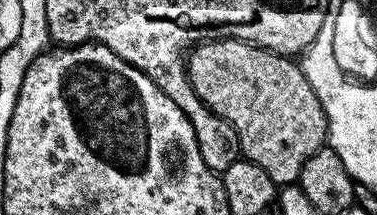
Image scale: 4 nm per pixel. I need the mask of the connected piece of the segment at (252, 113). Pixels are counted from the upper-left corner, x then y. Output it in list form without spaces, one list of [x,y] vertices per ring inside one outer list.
[[[208,40],[200,42],[190,49],[185,60],[187,77],[191,88],[223,120],[231,123],[231,128],[239,139],[240,153],[253,161],[277,186],[291,186],[296,183],[309,158],[328,143],[327,119],[325,110],[309,86],[302,67],[292,57],[281,56],[268,48],[259,48],[256,44],[247,44],[244,40]]]

